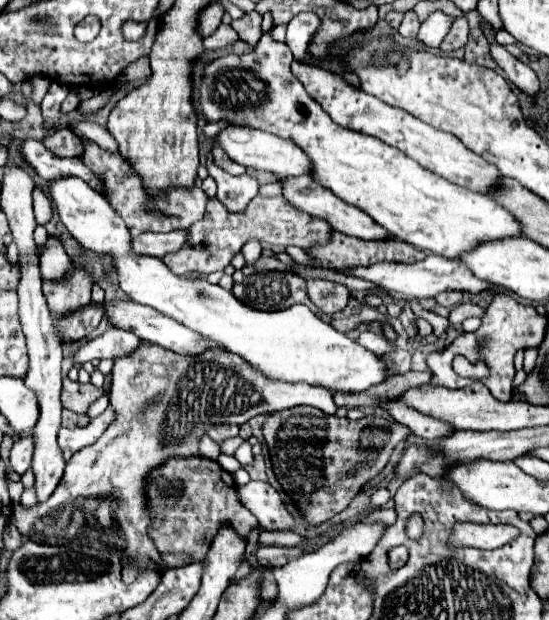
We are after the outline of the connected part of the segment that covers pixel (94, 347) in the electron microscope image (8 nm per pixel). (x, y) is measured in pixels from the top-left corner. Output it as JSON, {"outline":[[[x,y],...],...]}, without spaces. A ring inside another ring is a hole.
{"outline":[[[110,328],[108,332],[104,332],[102,336],[88,340],[82,348],[68,354],[62,360],[62,376],[68,376],[70,368],[74,364],[83,365],[92,360],[101,360],[104,358],[118,358],[118,356],[128,356],[132,354],[138,346],[142,346],[142,340],[138,340],[138,336],[134,336],[132,332],[126,330],[114,330]]]}

